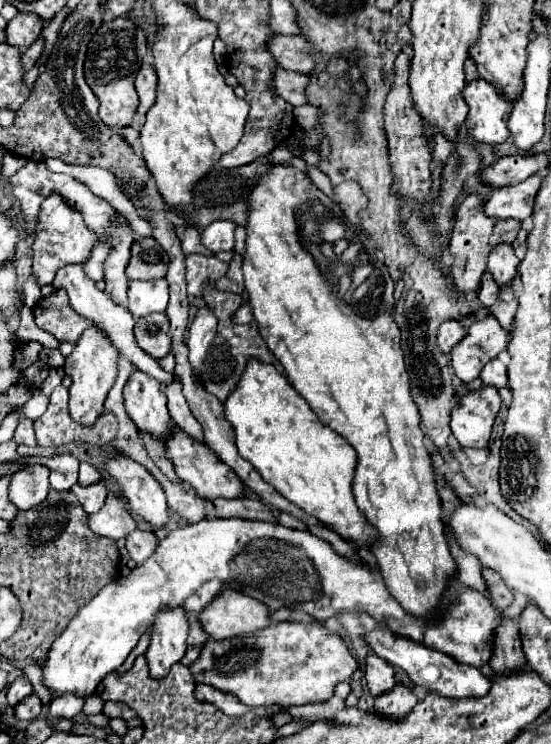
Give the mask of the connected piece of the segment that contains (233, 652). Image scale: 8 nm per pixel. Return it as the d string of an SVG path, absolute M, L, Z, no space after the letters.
M282 621L272 623L266 629L256 633L246 633L242 637L212 641L208 639L200 651L200 657L190 665L196 683L212 685L224 693L238 697L244 705L260 707L260 705L308 705L322 703L334 695L334 687L340 681L350 681L358 671L358 661L350 653L348 645L338 633L332 633L322 621Z

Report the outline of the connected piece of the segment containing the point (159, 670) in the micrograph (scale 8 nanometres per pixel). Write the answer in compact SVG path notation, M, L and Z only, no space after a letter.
M170 607L156 615L146 651L152 677L164 677L170 665L178 663L186 653L188 619L182 607Z

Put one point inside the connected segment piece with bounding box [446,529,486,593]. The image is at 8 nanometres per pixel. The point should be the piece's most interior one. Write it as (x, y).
(469, 568)

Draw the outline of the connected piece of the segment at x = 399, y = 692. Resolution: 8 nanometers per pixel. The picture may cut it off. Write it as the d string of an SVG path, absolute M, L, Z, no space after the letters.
M398 683L390 693L384 693L382 697L376 697L374 709L380 713L380 717L388 717L390 721L402 721L412 713L416 705L416 695L408 691L402 683Z

